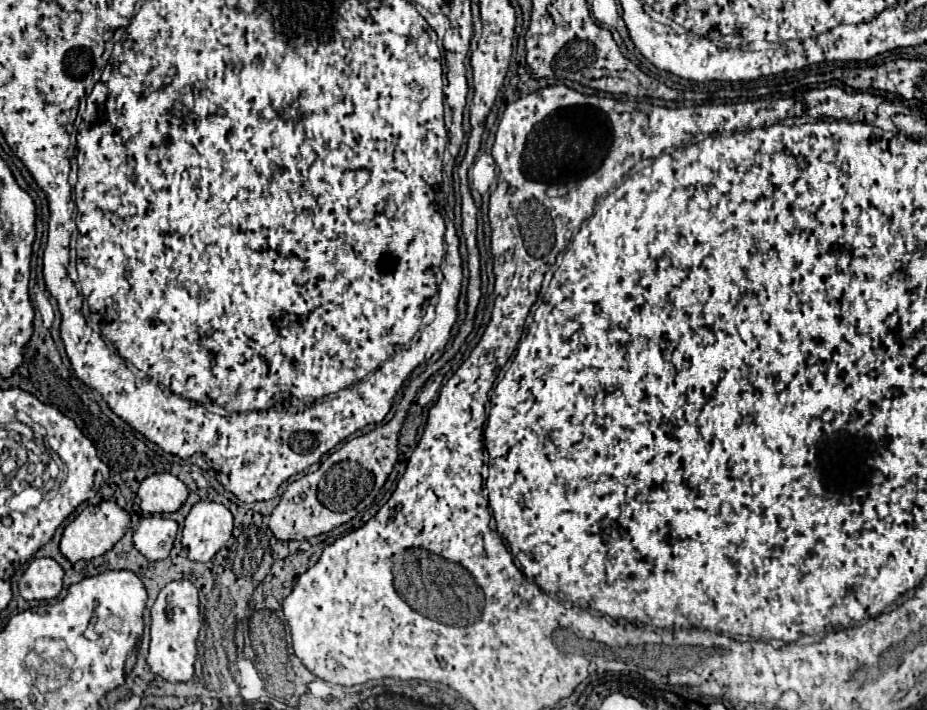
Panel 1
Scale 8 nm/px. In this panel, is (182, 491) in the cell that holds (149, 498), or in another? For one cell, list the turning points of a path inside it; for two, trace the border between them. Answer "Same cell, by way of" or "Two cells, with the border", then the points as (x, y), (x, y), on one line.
Same cell, by way of (151, 500), (163, 492)

